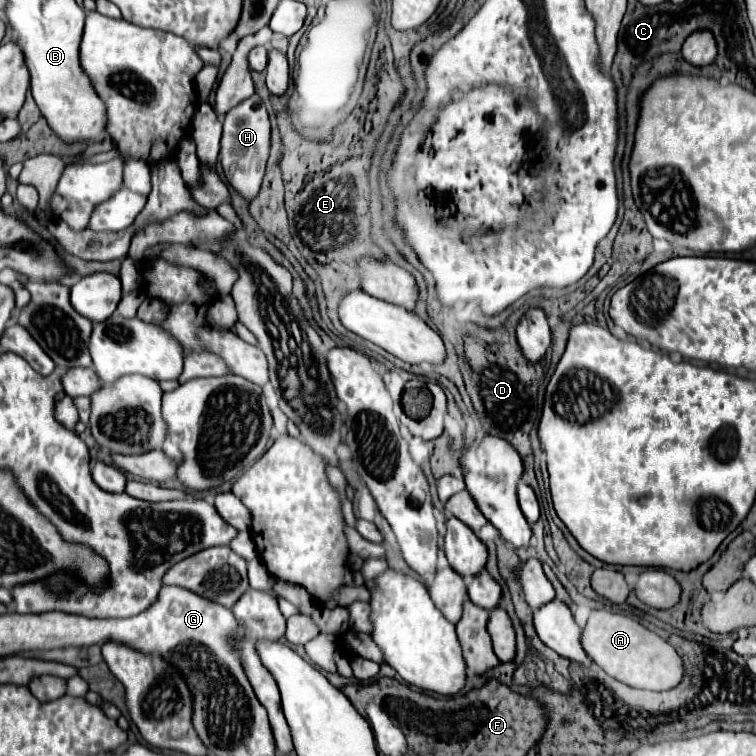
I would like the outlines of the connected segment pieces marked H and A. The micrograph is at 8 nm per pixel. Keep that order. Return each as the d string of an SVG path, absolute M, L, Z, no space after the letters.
M255 93L235 105L223 121L223 137L221 137L221 153L219 161L227 181L245 197L253 199L259 193L261 179L265 173L265 163L269 159L271 149L271 123L265 101Z
M597 609L591 613L581 643L587 655L613 679L647 691L669 691L675 689L683 679L683 659L665 639L657 633L649 631L635 619L619 613L611 613L605 609Z

